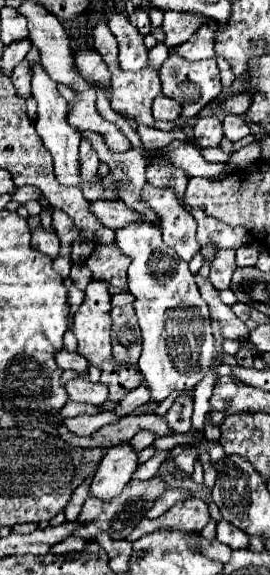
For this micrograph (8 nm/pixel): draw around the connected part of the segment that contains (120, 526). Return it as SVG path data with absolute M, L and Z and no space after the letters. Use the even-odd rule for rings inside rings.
M131 479L131 483L127 483L127 487L123 489L121 495L117 495L115 499L111 501L101 501L101 499L95 499L95 497L89 497L77 517L77 523L81 525L75 535L83 537L83 539L95 539L99 533L109 533L111 539L125 539L133 529L135 525L139 525L139 521L145 517L145 511L153 505L153 501L165 491L165 483L161 479L149 479L149 481L137 481L137 479Z

